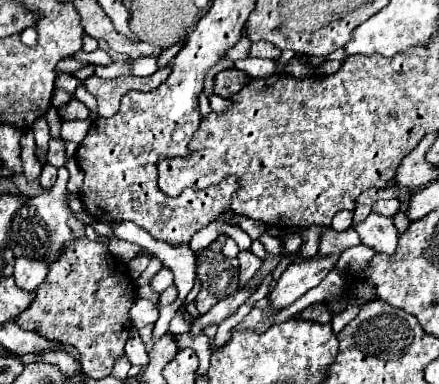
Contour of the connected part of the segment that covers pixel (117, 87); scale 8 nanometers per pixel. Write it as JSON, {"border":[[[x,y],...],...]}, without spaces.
{"border":[[[170,65],[164,69],[158,69],[150,77],[136,77],[136,75],[120,75],[114,79],[90,77],[84,81],[84,85],[86,85],[88,93],[92,93],[98,101],[98,115],[100,117],[112,117],[118,111],[118,105],[120,105],[120,99],[124,93],[128,93],[130,89],[152,91],[160,83],[164,83],[168,73],[170,73]]]}

